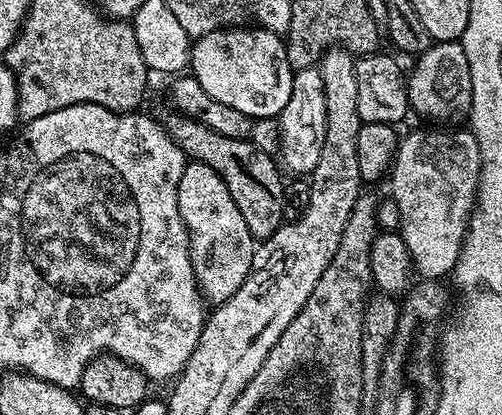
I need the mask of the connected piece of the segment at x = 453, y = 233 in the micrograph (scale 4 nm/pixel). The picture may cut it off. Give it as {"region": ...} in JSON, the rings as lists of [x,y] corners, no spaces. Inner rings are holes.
{"region":[[[431,129],[435,130],[415,130],[412,134],[402,135],[399,150],[389,171],[389,194],[400,209],[398,233],[402,234],[405,240],[405,248],[409,248],[412,267],[418,273],[420,270],[423,278],[443,280],[446,279],[446,274],[448,277],[454,271],[461,256],[463,241],[467,238],[467,225],[471,223],[471,216],[479,197],[479,174],[483,171],[483,161],[475,135],[470,129]]]}

